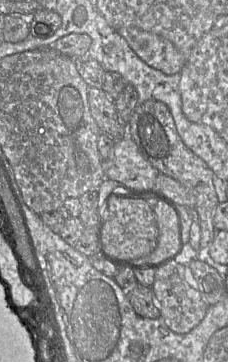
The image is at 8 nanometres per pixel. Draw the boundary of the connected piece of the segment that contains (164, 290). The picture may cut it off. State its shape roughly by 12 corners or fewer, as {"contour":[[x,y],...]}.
{"contour":[[172,260],[155,271],[151,289],[172,332],[189,333],[209,305]]}

